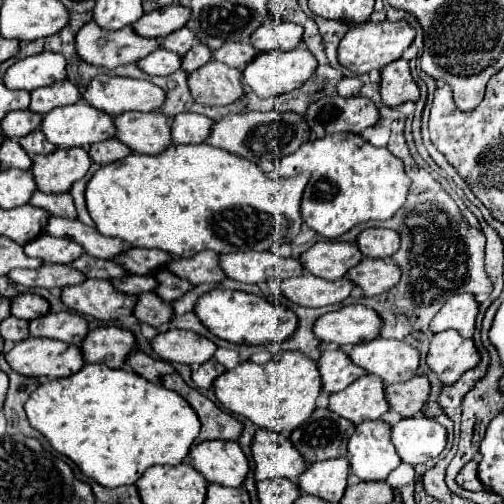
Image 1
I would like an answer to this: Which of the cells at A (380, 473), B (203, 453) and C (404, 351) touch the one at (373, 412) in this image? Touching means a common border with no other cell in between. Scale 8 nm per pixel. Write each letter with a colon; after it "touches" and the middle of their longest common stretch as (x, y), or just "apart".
A: touches (367, 420)
B: apart
C: touches (377, 377)

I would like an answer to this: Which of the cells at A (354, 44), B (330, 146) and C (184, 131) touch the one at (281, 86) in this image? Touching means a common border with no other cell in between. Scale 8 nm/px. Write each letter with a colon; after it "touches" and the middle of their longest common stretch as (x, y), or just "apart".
A: apart
B: apart
C: apart

